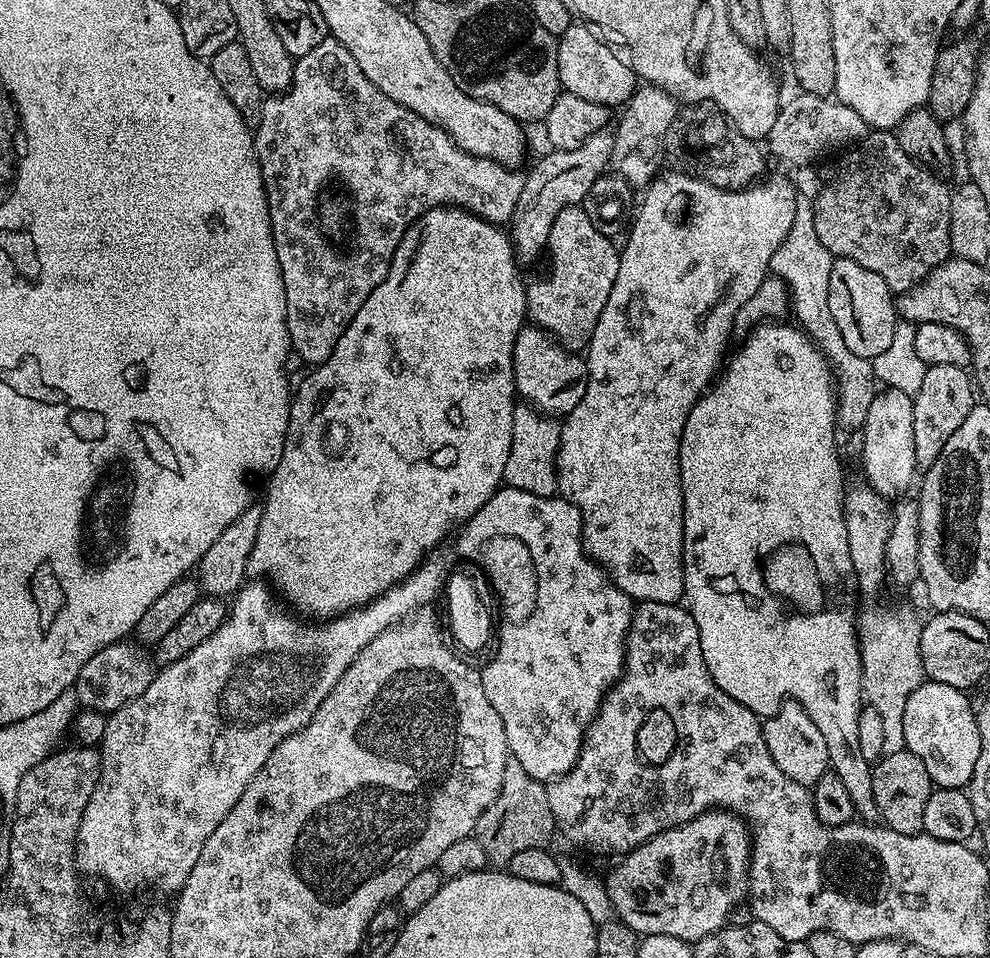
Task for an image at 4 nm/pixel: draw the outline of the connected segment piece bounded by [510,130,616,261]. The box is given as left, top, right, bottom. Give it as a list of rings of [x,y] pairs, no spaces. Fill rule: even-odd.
[[[601,130],[577,148],[548,150],[532,169],[527,169],[522,198],[518,198],[518,206],[510,221],[512,246],[521,261],[536,260],[539,256],[541,259],[545,255],[554,218],[564,208],[583,205],[596,180],[605,175],[615,141],[611,131]]]

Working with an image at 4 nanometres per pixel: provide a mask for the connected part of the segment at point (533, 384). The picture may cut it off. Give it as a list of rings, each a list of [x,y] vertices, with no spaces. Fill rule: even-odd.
[[[525,326],[518,330],[512,369],[516,379],[517,397],[525,405],[546,416],[567,416],[570,410],[574,410],[574,406],[578,406],[578,402],[582,402],[582,394],[586,394],[588,365],[585,357],[561,346],[555,336],[542,328]]]

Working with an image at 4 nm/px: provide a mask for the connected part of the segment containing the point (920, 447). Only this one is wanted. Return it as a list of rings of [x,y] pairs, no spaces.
[[[928,366],[922,386],[913,395],[914,410],[914,462],[917,469],[927,470],[938,462],[938,454],[950,442],[950,434],[962,426],[966,414],[974,403],[974,380],[965,369],[958,366]]]

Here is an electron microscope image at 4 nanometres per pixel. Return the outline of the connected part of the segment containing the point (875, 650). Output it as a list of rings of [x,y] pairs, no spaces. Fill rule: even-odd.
[[[892,608],[889,612],[876,612],[873,616],[861,615],[858,620],[860,661],[864,664],[862,696],[867,707],[878,710],[878,715],[882,718],[882,750],[886,756],[905,751],[902,717],[906,714],[906,702],[910,702],[910,694],[914,694],[914,690],[918,690],[918,686],[926,680],[920,649],[921,627],[921,617],[916,617],[908,608]]]

